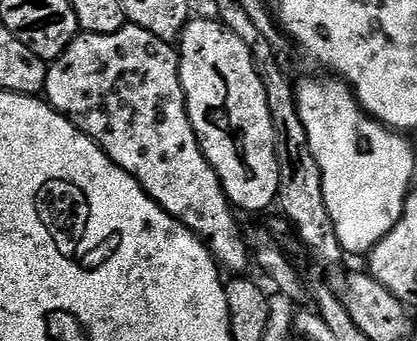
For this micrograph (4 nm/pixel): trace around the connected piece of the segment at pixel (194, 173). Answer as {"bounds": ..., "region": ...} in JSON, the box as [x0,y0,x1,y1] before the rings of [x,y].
{"bounds":[42,24,250,276],"region":[[[126,24],[121,30],[113,34],[85,34],[81,32],[76,35],[76,39],[66,48],[66,52],[62,52],[62,56],[58,56],[56,61],[48,66],[48,75],[46,76],[46,84],[44,85],[42,94],[48,105],[55,108],[59,114],[65,114],[87,138],[95,140],[99,144],[100,149],[104,151],[104,155],[118,168],[126,171],[167,214],[174,216],[184,227],[192,230],[197,237],[202,239],[204,245],[208,247],[208,251],[216,259],[217,263],[227,273],[229,270],[229,275],[240,276],[247,271],[244,269],[247,268],[248,262],[250,266],[250,246],[246,238],[240,235],[240,226],[236,223],[235,216],[237,217],[237,215],[234,213],[234,207],[228,201],[228,197],[218,180],[218,176],[213,172],[212,166],[206,160],[206,156],[201,152],[200,145],[196,139],[196,133],[188,119],[188,109],[184,103],[184,93],[182,92],[182,84],[180,83],[180,59],[177,51],[174,49],[173,43],[158,40],[158,36],[146,32],[146,28],[131,24]]]}

